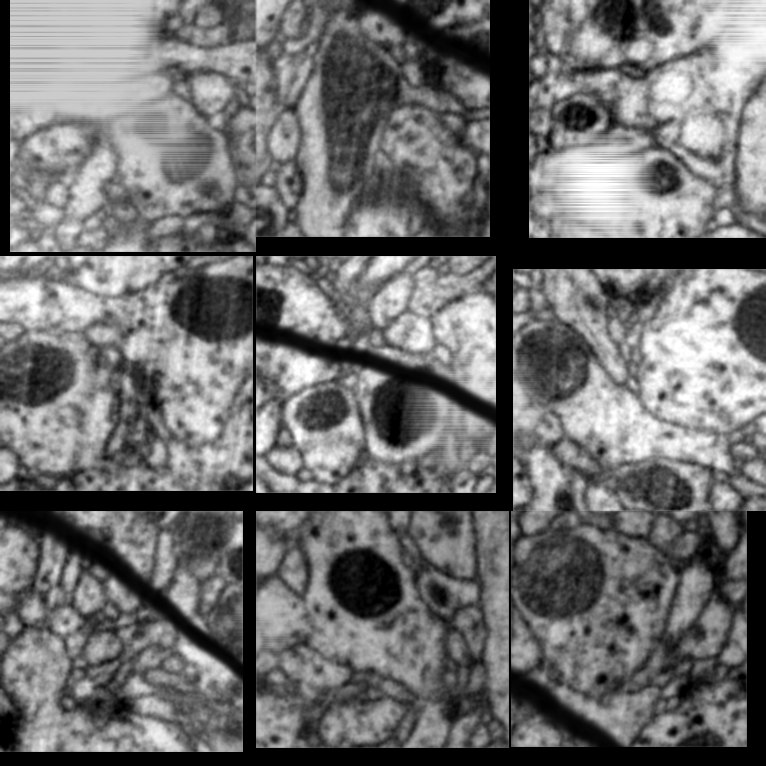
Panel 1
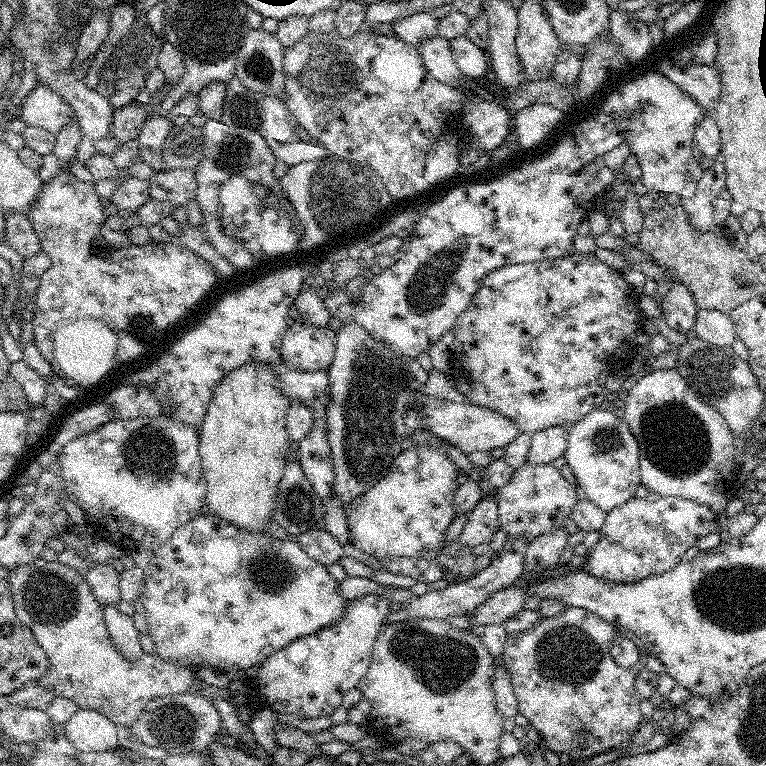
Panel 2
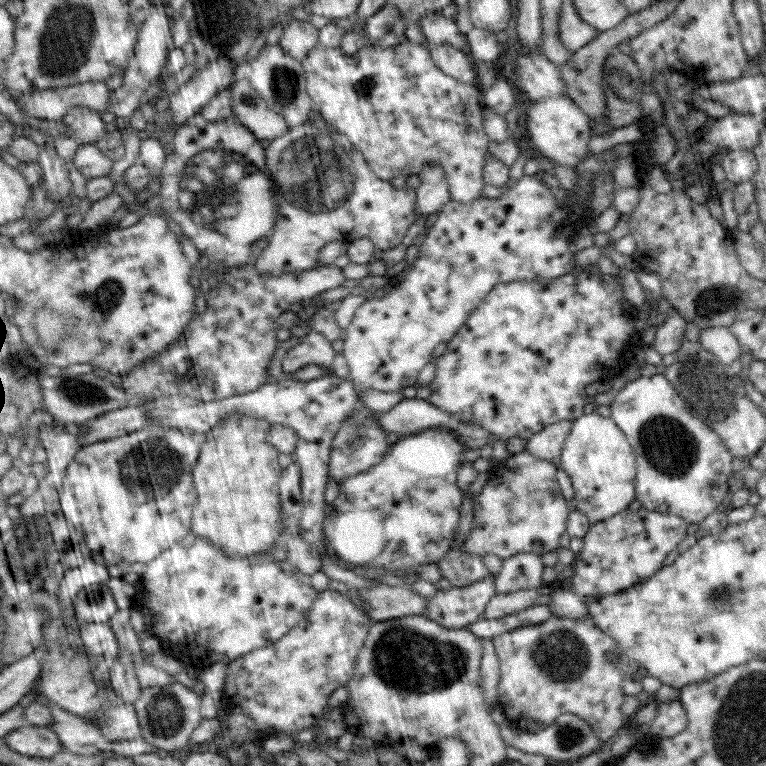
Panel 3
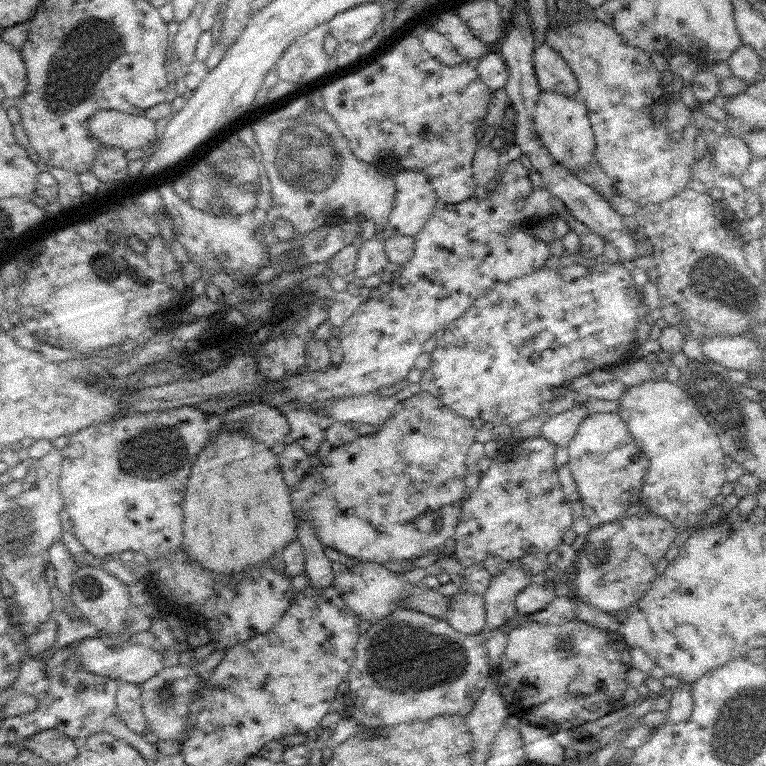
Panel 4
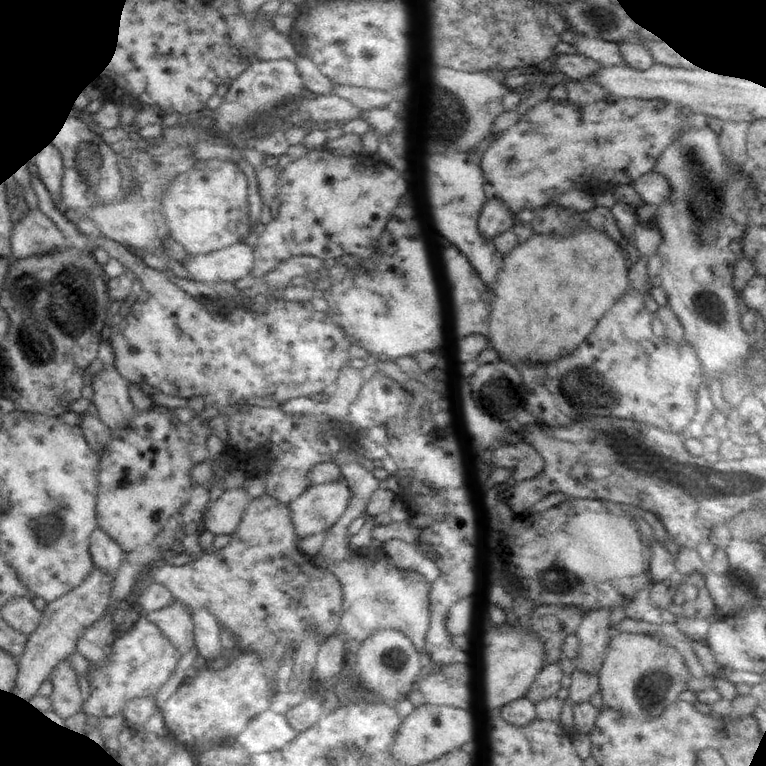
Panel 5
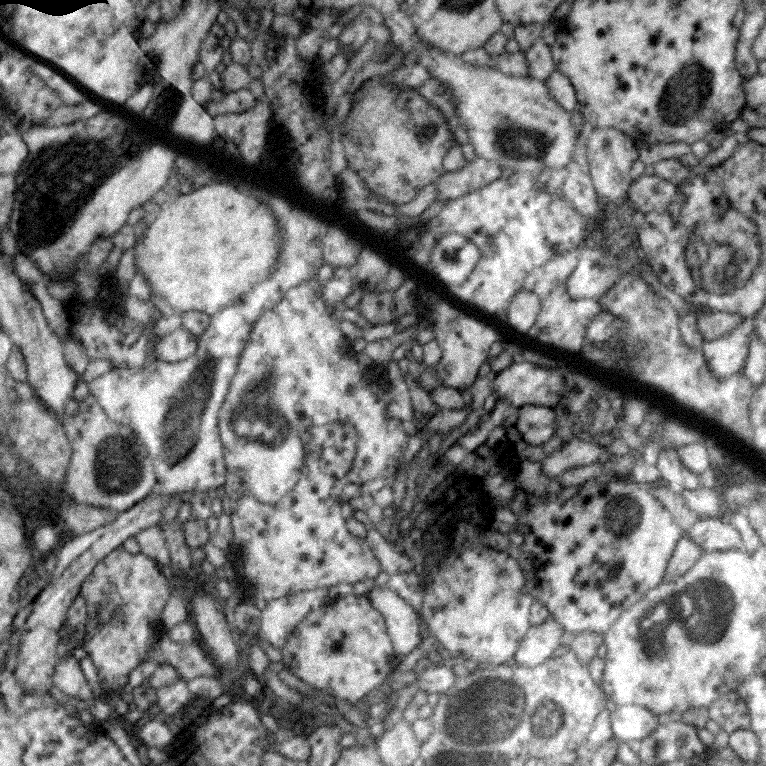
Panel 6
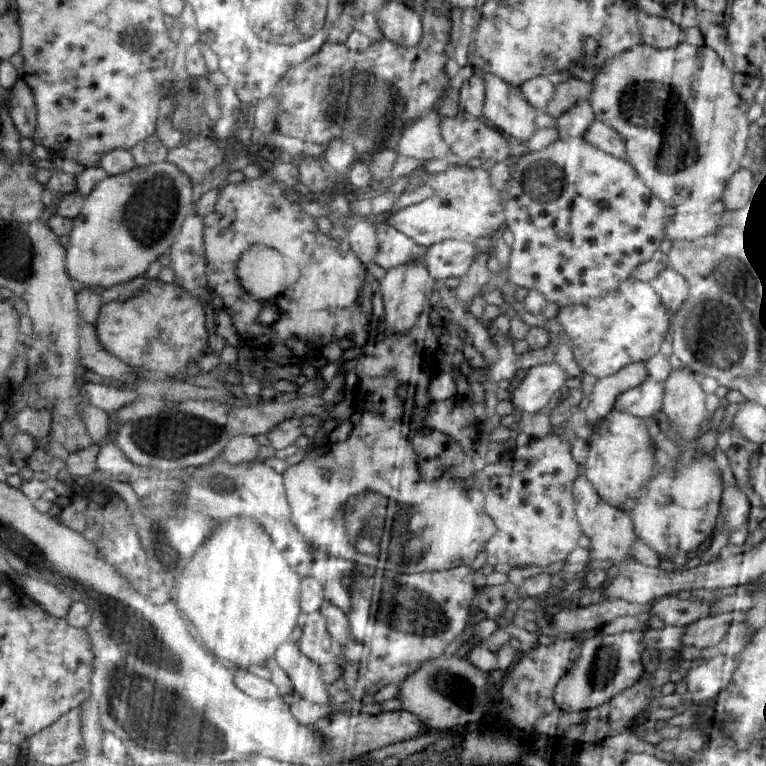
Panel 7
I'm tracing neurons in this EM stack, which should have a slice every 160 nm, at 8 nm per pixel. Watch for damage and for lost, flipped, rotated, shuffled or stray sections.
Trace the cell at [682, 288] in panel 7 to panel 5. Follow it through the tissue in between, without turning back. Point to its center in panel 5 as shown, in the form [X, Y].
[116, 411]

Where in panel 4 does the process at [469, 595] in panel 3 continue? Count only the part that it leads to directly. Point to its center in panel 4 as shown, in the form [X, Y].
[467, 613]

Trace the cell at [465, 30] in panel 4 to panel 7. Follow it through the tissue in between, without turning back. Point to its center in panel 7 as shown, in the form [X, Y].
[507, 108]

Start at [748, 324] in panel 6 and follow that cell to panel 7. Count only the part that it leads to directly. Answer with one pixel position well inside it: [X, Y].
[400, 23]

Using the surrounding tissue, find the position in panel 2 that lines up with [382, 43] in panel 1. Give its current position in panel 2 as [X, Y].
[395, 330]

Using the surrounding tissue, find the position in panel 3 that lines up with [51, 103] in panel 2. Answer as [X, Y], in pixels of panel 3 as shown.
[28, 91]

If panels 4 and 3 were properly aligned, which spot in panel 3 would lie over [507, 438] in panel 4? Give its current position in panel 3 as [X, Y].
[511, 446]

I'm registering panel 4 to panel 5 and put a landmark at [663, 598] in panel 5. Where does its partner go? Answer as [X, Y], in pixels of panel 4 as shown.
[11, 286]

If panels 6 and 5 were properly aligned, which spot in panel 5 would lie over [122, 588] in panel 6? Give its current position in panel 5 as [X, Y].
[383, 41]

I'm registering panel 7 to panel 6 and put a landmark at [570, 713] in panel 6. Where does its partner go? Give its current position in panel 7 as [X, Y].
[725, 248]

